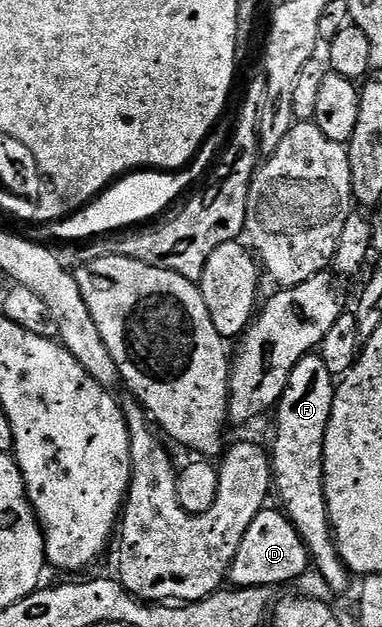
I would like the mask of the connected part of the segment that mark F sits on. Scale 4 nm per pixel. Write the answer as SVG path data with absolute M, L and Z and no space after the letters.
M322 355L306 356L291 371L287 388L277 405L279 429L275 432L275 452L273 448L273 484L277 496L279 492L280 498L287 503L286 514L305 542L314 571L319 571L320 578L333 591L343 592L350 586L353 576L335 543L323 481L323 455L336 387L336 377L332 376Z

